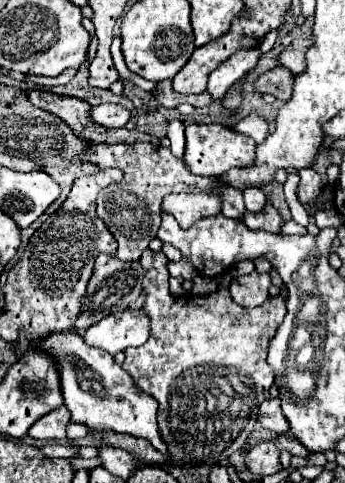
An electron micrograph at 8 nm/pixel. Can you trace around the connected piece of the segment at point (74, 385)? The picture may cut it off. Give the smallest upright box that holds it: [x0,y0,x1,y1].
[16,333,168,453]

